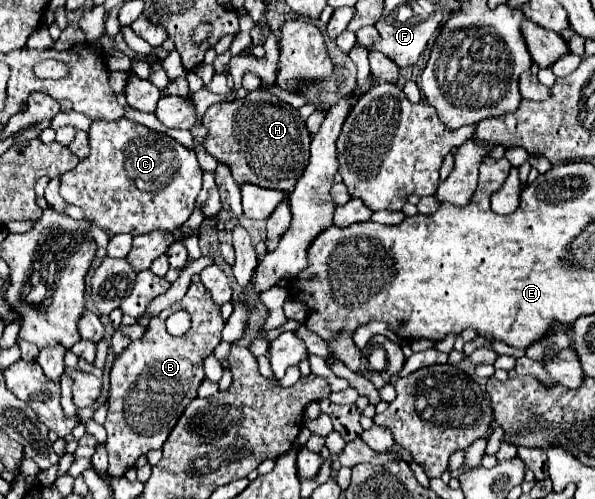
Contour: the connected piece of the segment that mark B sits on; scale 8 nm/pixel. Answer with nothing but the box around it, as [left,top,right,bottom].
[103,282,225,476]

